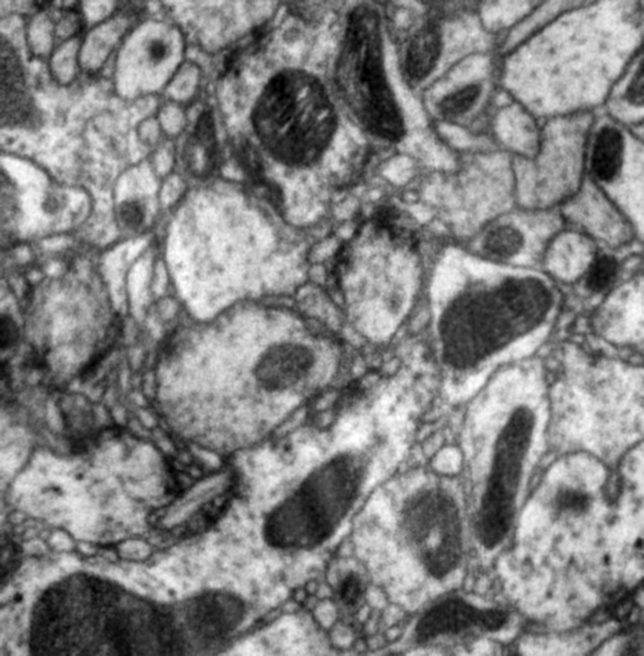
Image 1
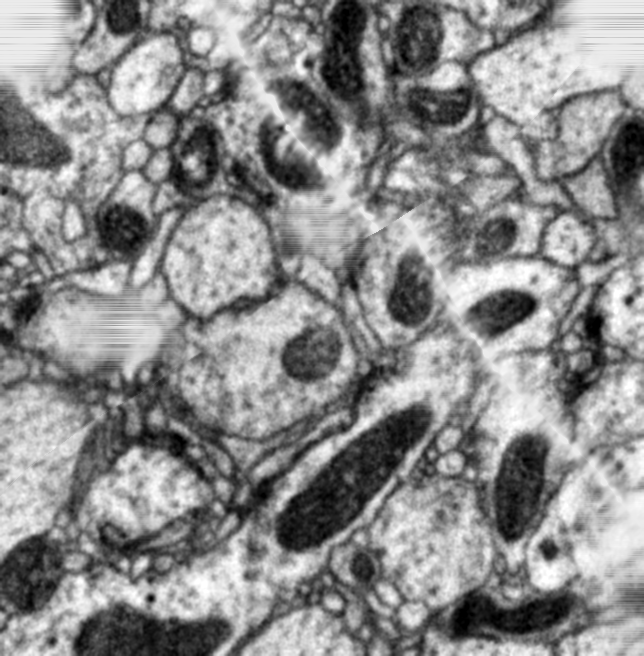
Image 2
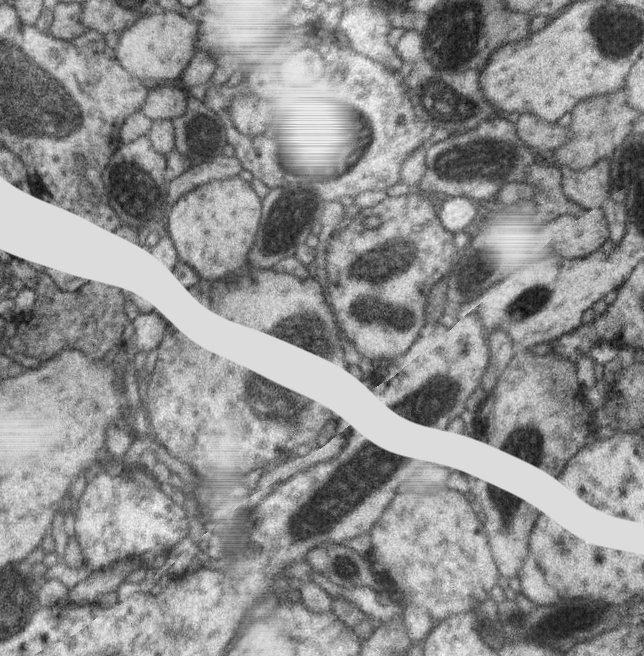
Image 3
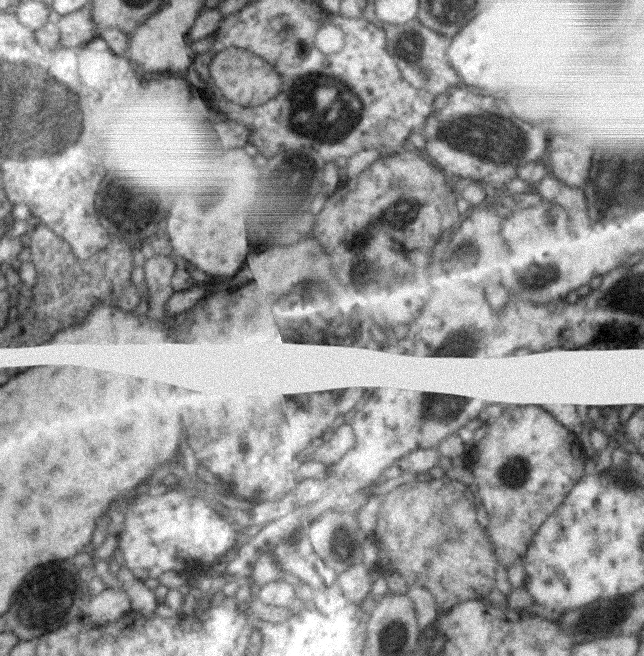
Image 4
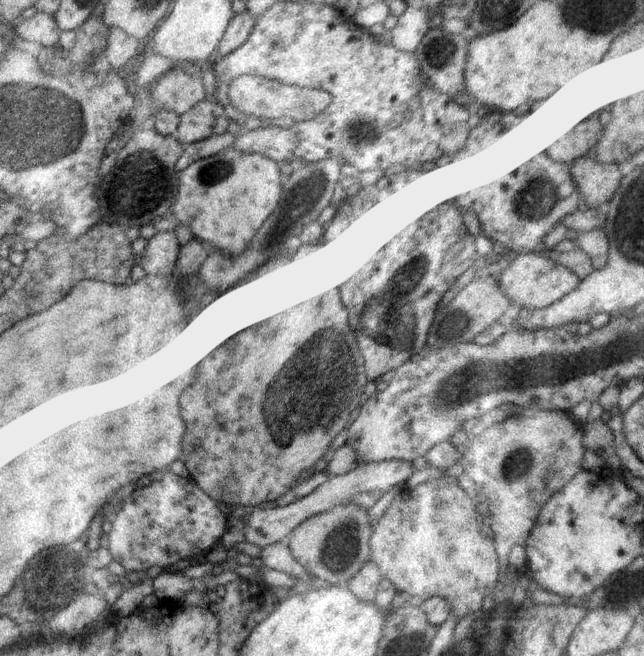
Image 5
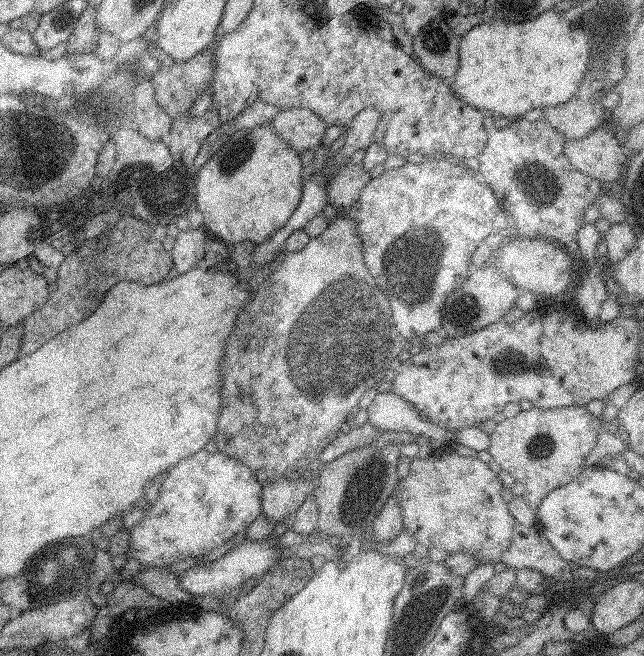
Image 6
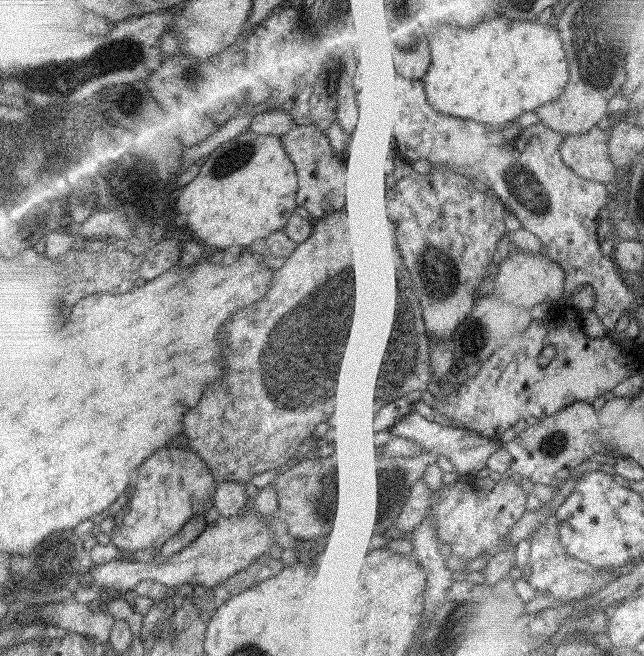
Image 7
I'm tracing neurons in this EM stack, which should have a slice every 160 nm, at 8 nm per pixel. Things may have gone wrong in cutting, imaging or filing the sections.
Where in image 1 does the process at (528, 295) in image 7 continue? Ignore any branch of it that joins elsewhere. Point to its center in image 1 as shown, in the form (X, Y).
(570, 255)

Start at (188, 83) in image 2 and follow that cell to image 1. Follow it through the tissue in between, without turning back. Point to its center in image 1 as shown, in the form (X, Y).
(185, 88)

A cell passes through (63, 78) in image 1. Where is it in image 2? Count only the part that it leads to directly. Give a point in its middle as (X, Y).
(58, 75)

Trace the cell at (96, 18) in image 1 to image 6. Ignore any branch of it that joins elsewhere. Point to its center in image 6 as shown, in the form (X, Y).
(57, 26)

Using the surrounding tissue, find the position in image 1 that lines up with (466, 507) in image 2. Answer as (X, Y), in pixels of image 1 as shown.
(456, 507)

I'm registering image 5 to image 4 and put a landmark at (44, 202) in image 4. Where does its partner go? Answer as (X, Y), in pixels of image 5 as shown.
(40, 199)

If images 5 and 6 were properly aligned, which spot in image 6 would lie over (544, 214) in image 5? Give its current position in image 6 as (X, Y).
(553, 194)

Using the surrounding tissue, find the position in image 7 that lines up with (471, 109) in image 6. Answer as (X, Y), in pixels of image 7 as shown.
(458, 111)

